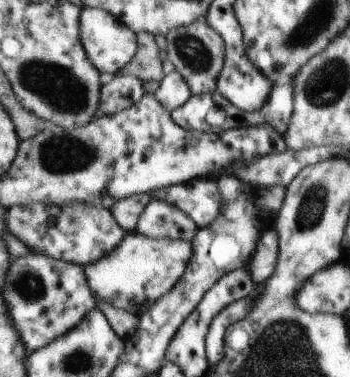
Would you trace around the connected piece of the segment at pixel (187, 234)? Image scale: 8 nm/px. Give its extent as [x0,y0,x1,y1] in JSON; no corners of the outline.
[136,200,199,240]

